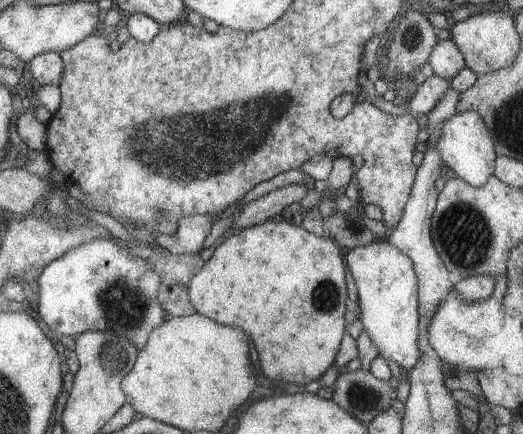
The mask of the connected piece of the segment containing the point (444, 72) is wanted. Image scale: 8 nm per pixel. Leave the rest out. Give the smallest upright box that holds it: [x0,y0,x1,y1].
[428,37,465,80]

